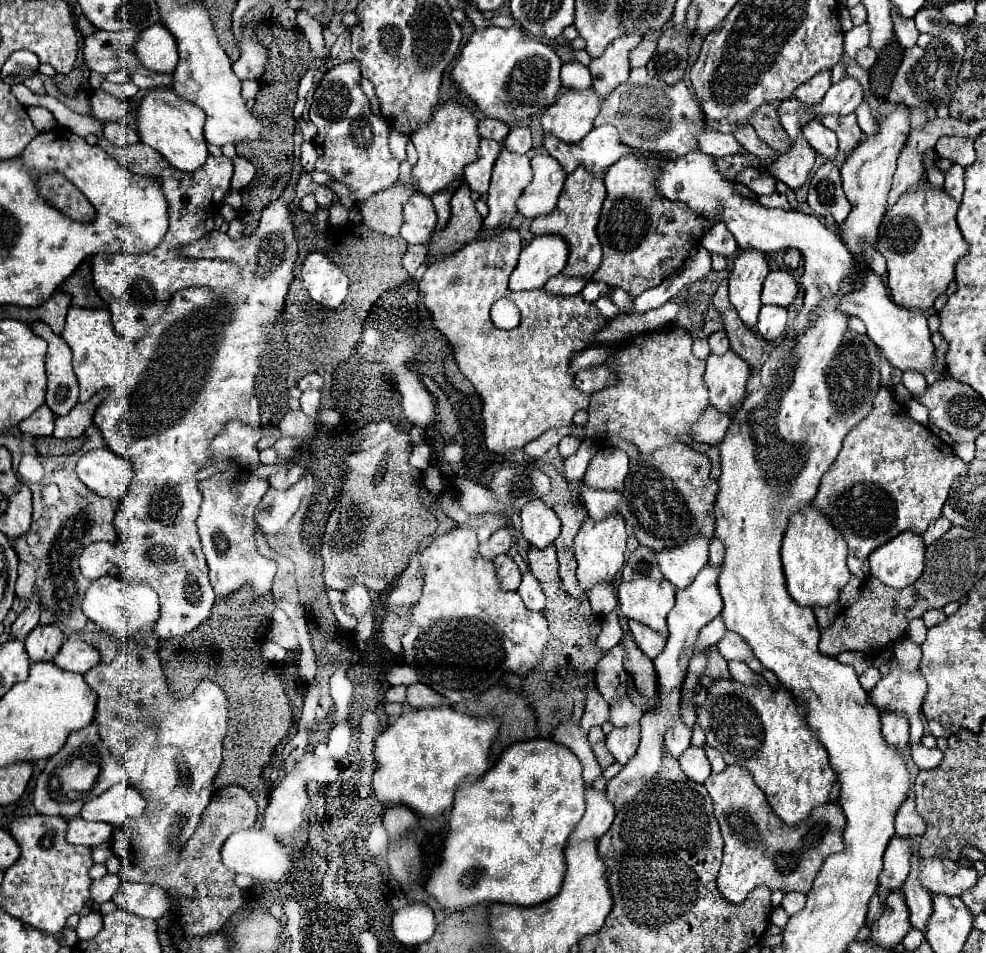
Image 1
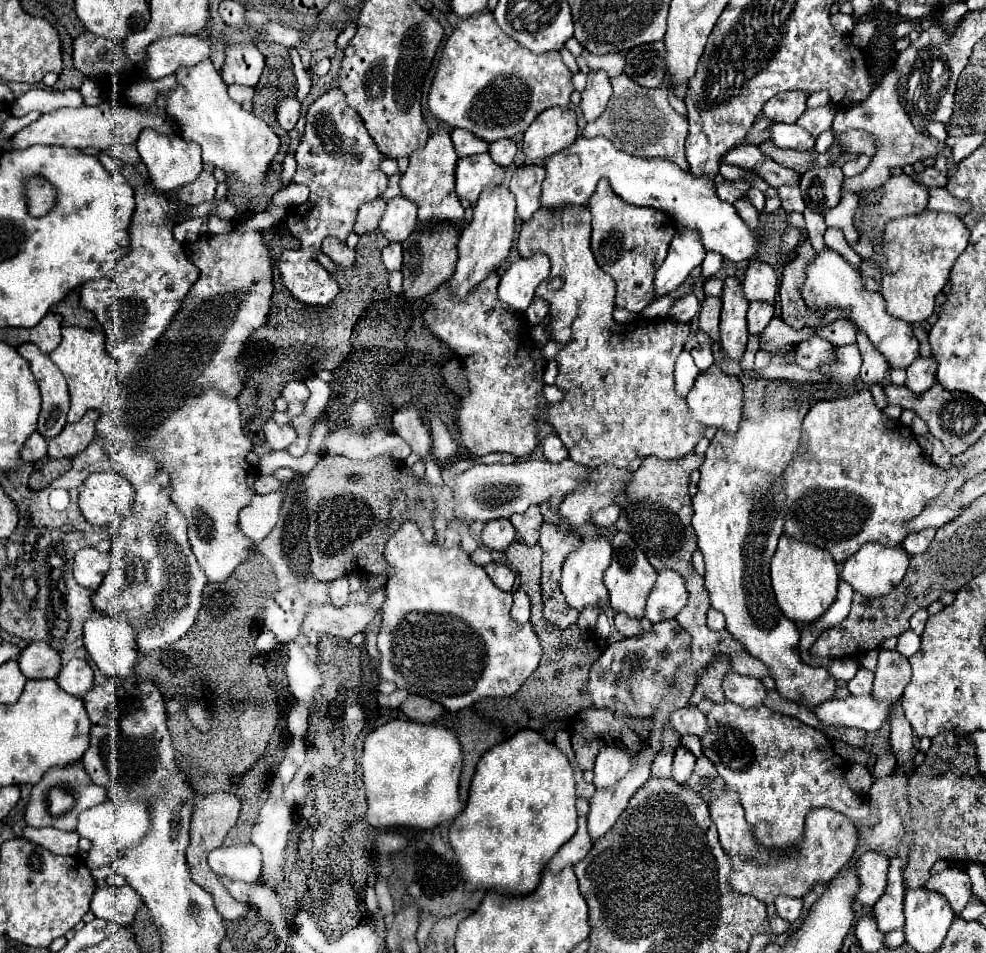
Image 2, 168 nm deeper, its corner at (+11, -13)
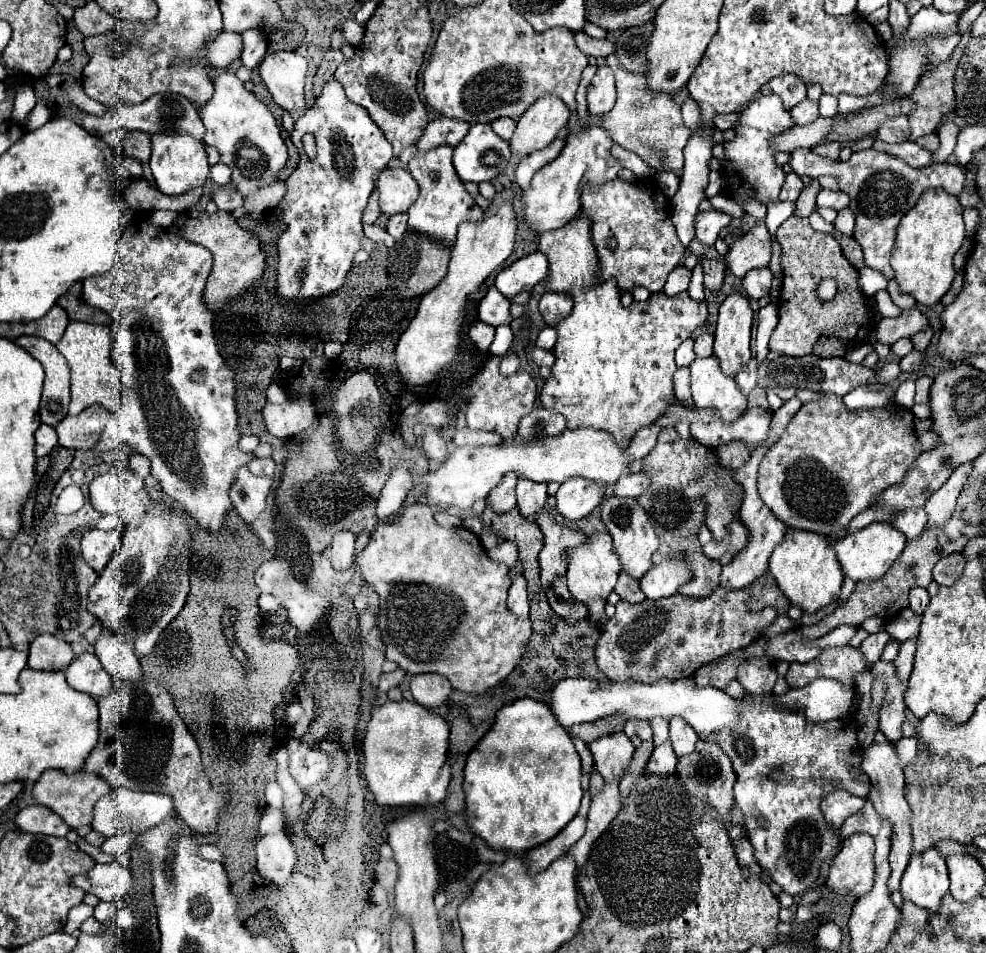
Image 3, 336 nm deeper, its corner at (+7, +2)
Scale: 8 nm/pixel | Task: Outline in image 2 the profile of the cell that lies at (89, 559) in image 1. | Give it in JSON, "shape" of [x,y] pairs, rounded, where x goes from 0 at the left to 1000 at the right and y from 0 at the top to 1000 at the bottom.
{"shape":[[[83,575],[75,583],[75,607],[89,619],[99,619],[112,594],[112,581],[97,575]]]}

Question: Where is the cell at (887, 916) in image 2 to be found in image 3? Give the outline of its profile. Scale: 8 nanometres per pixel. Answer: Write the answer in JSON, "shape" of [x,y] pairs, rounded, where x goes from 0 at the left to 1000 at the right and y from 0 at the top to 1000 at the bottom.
{"shape":[[[897,778],[897,780],[884,780],[882,784],[876,786],[876,796],[874,796],[874,807],[876,811],[882,815],[882,832],[880,832],[880,838],[884,841],[886,849],[892,853],[892,857],[899,857],[903,864],[905,864],[905,893],[903,893],[903,910],[905,910],[905,918],[903,918],[903,935],[909,935],[913,933],[913,922],[915,922],[915,916],[921,908],[921,901],[923,901],[923,895],[925,895],[925,870],[923,870],[923,845],[917,836],[917,811],[911,803],[911,794],[907,790],[907,784]]]}

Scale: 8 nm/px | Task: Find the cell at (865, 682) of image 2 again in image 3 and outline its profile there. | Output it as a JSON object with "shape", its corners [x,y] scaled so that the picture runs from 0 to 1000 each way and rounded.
{"shape":[[[890,662],[890,664],[880,666],[880,668],[874,673],[872,681],[874,681],[874,685],[876,685],[876,694],[878,694],[880,700],[886,698],[886,694],[892,692],[895,681],[897,681],[897,677],[901,675],[901,671],[903,671],[903,666],[901,666],[899,662]]]}

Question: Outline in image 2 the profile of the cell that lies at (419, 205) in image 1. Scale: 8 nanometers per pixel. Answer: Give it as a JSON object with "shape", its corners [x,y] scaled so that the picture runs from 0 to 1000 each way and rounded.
{"shape":[[[410,206],[394,210],[394,218],[391,225],[387,227],[385,241],[396,254],[408,256],[422,241],[422,237],[424,237],[424,216],[418,210]]]}

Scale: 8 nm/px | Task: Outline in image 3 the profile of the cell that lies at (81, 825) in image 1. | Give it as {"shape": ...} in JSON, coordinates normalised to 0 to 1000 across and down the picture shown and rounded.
{"shape":[[[30,845],[24,847],[16,859],[16,868],[26,874],[45,874],[45,876],[55,876],[55,878],[65,878],[69,874],[69,866],[59,857],[53,849],[45,845]]]}

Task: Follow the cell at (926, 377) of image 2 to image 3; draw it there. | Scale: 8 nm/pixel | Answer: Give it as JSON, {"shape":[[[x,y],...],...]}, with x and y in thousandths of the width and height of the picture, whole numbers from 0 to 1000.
{"shape":[[[925,368],[925,370],[921,370],[919,375],[913,377],[913,387],[915,387],[915,389],[929,389],[929,387],[933,385],[935,377],[937,377],[937,370]]]}

